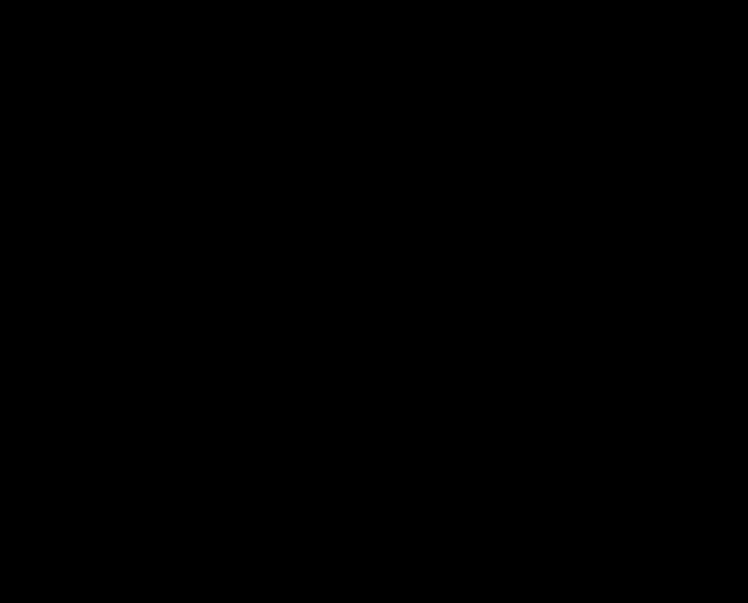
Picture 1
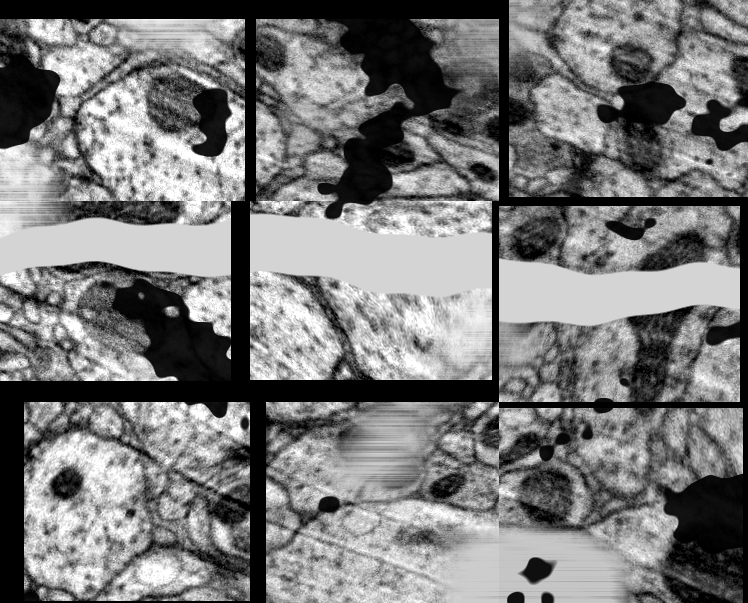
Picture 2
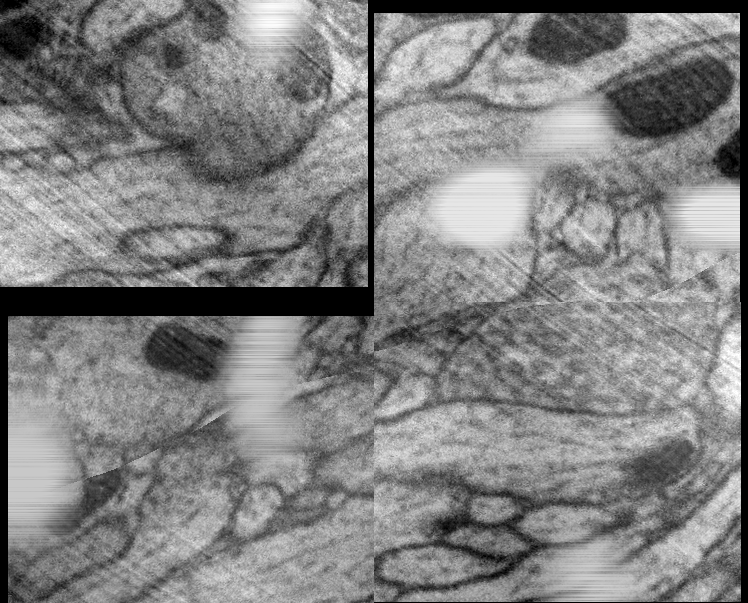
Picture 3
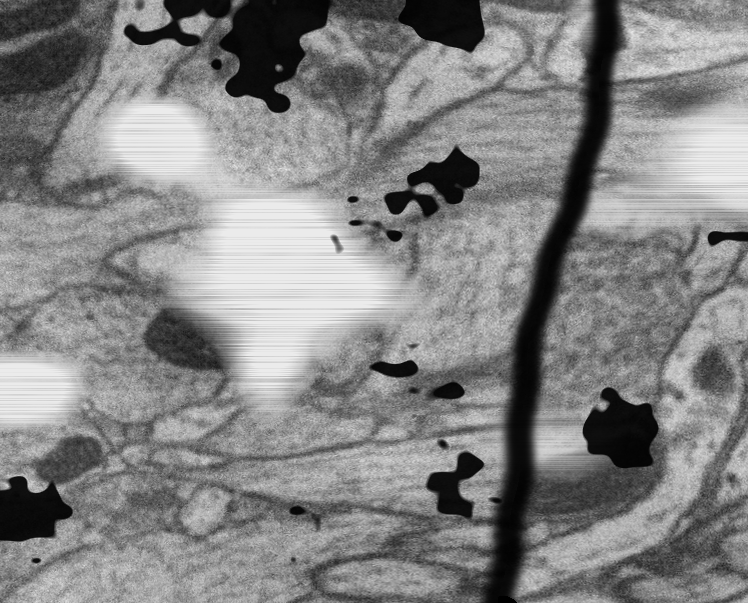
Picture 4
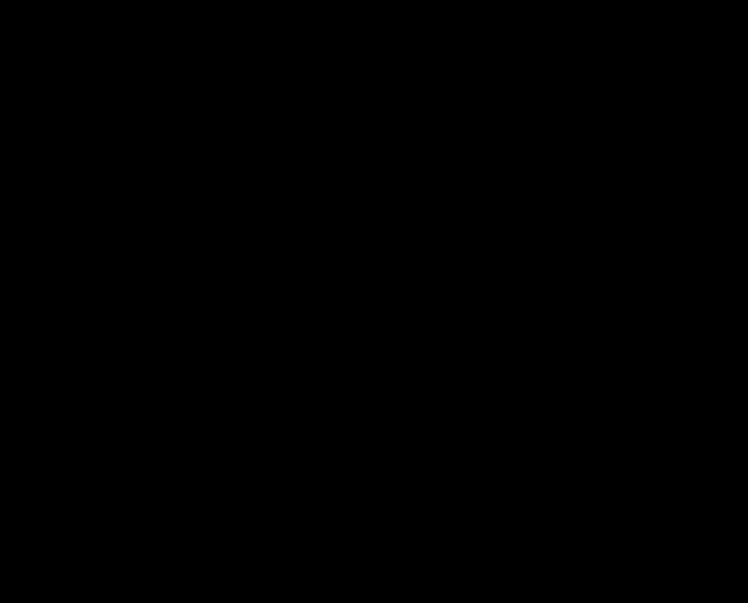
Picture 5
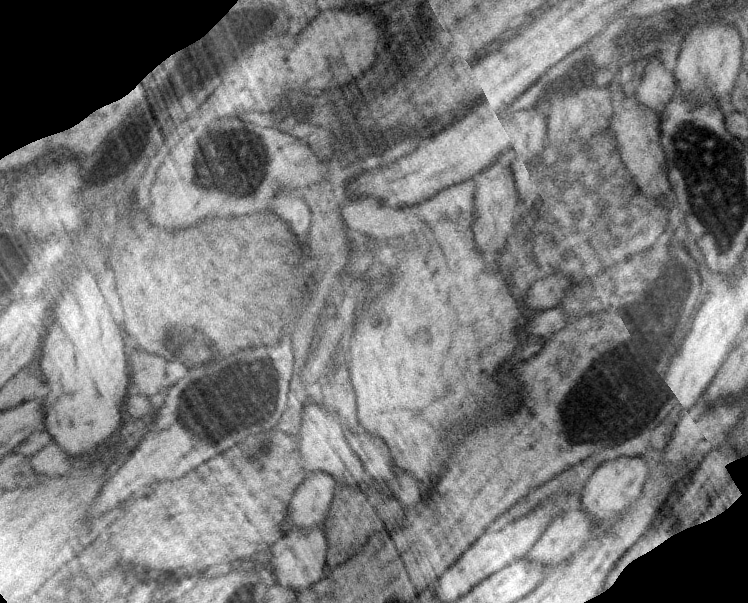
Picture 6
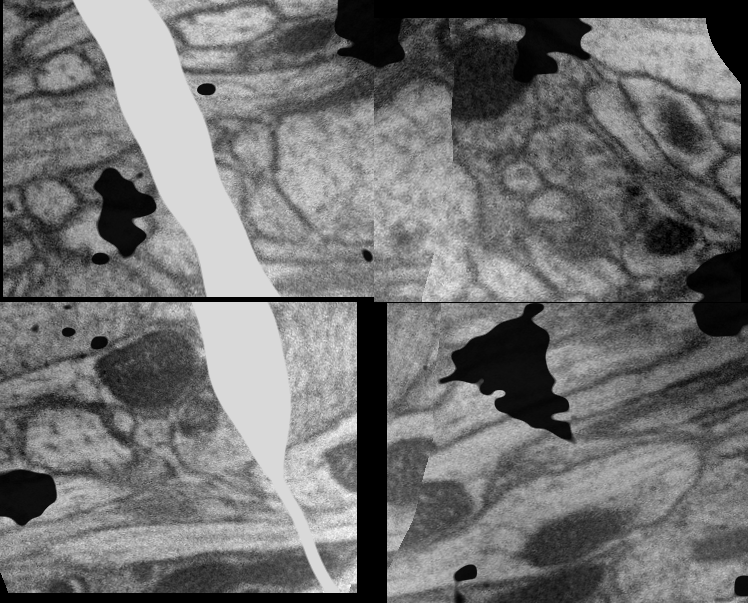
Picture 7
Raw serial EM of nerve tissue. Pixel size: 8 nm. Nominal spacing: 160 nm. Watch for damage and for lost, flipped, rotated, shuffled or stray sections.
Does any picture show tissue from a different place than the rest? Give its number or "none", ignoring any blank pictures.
2

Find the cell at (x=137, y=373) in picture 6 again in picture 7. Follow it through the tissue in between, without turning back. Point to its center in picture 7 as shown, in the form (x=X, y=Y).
(x=156, y=431)

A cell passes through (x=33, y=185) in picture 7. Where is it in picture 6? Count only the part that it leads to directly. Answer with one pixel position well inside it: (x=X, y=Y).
(x=300, y=558)

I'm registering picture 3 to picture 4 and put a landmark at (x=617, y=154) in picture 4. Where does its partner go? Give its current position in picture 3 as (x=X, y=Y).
(x=606, y=185)

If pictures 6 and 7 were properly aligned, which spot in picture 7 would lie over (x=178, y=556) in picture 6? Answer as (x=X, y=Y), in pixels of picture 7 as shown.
(x=0, y=310)

